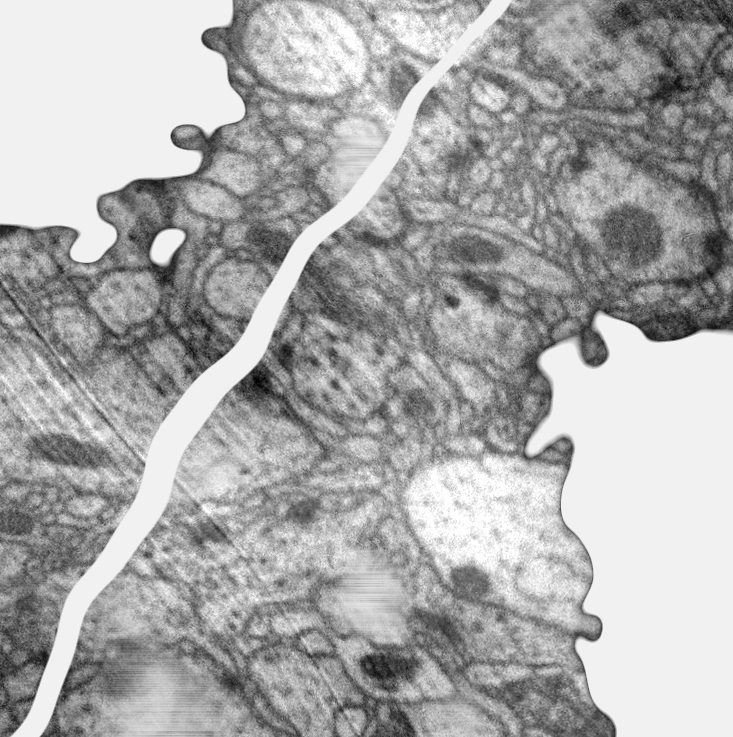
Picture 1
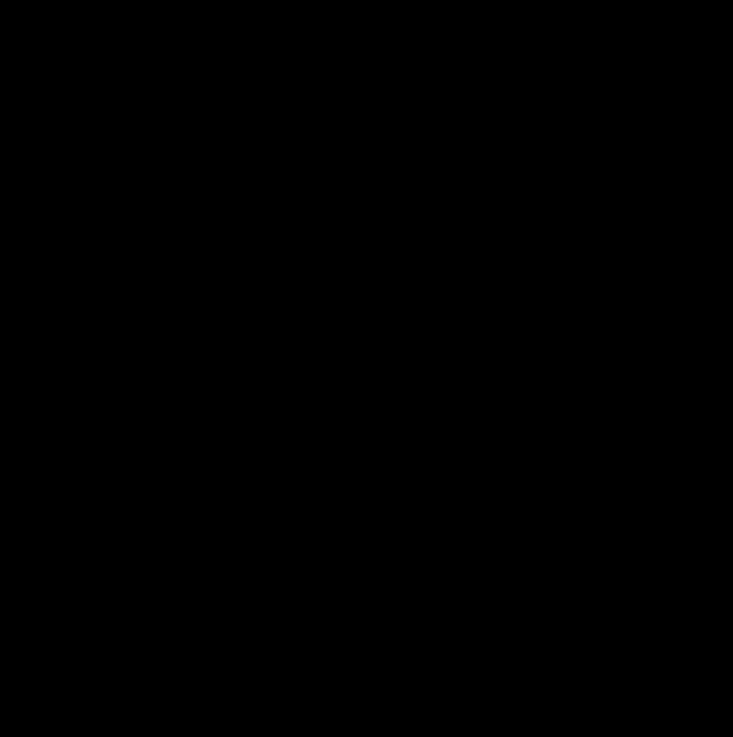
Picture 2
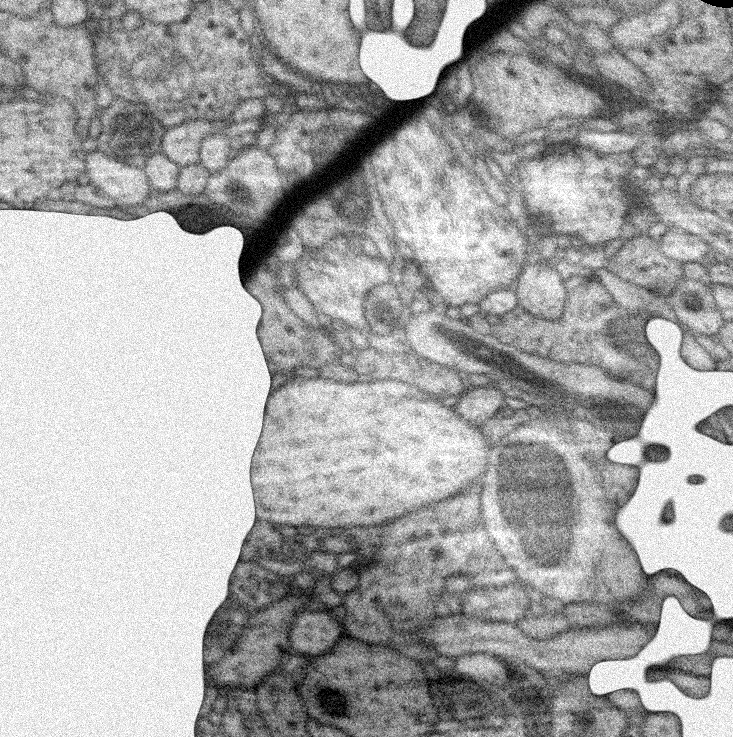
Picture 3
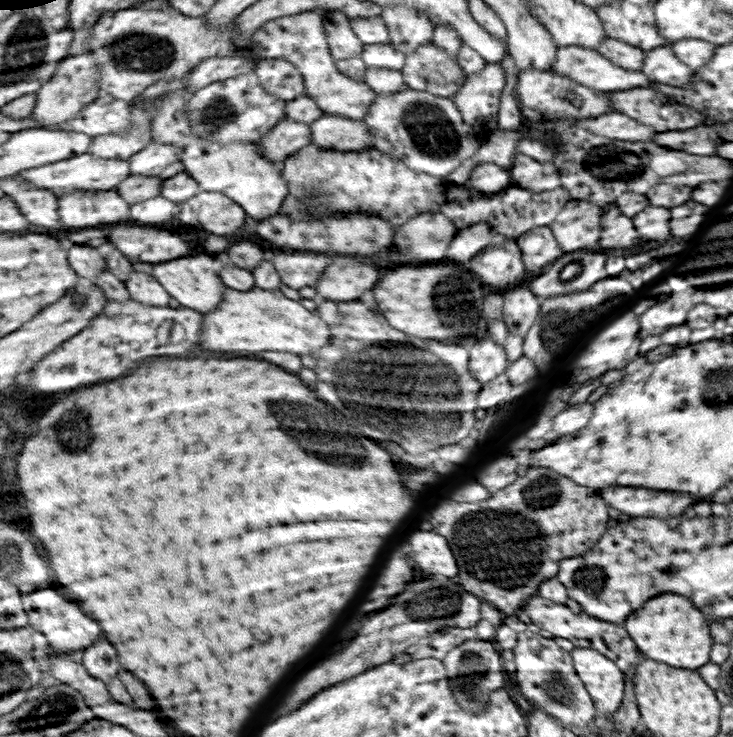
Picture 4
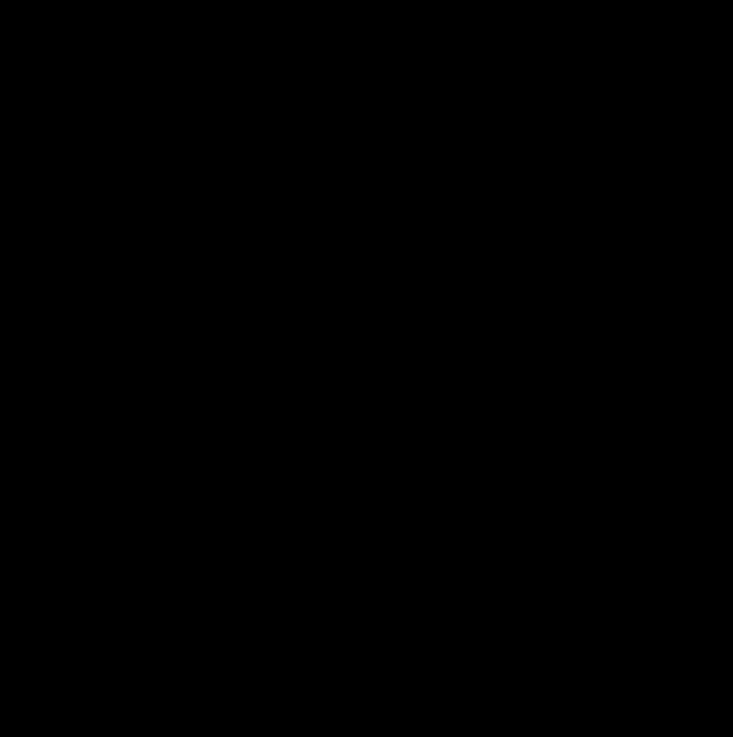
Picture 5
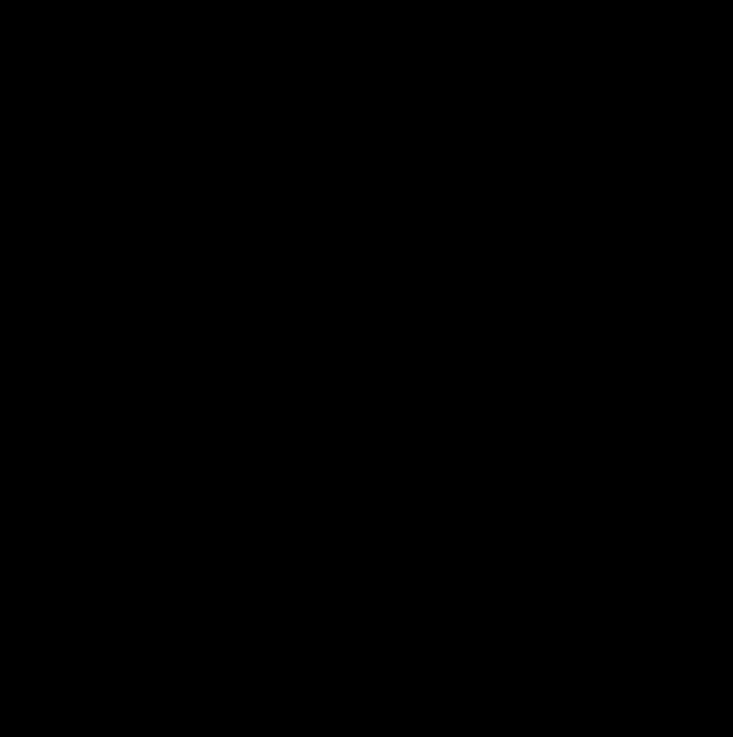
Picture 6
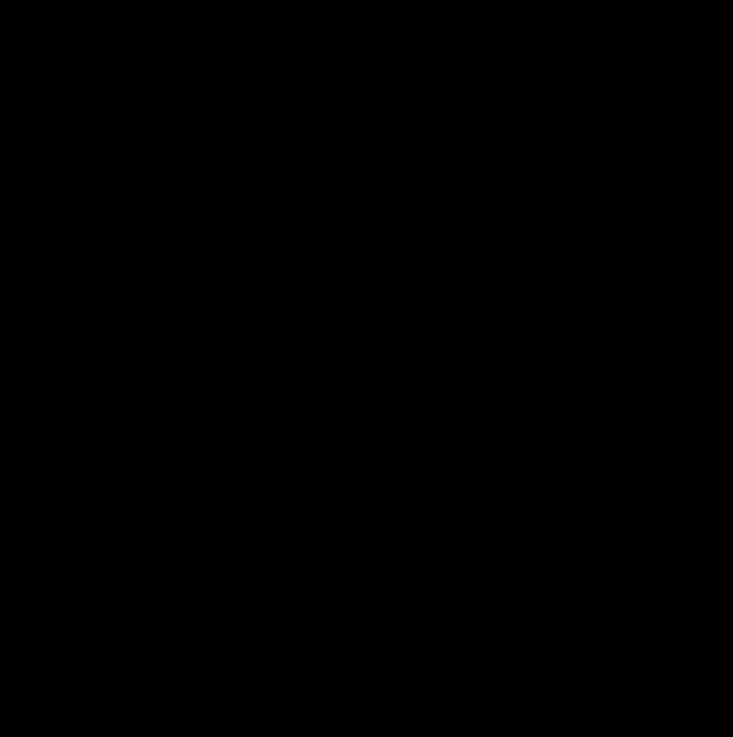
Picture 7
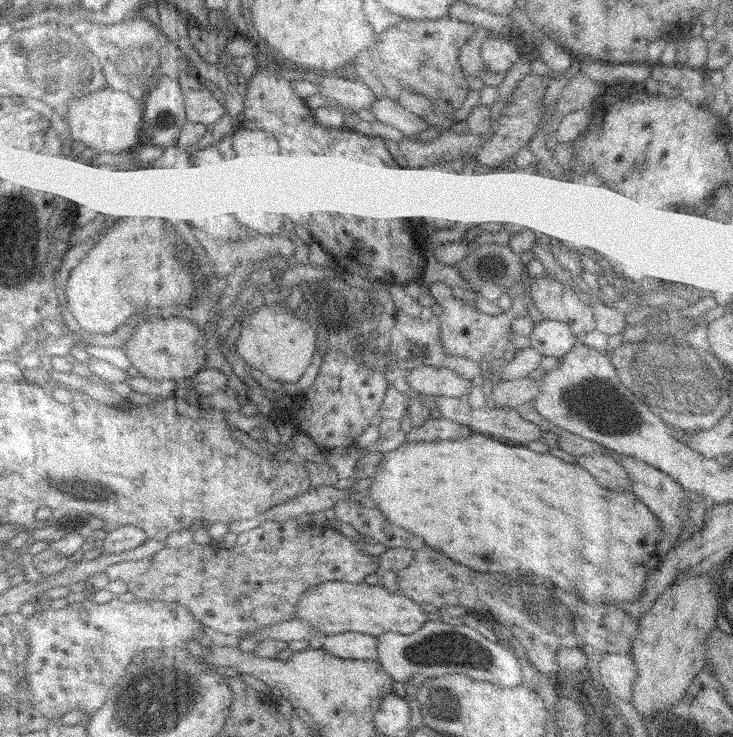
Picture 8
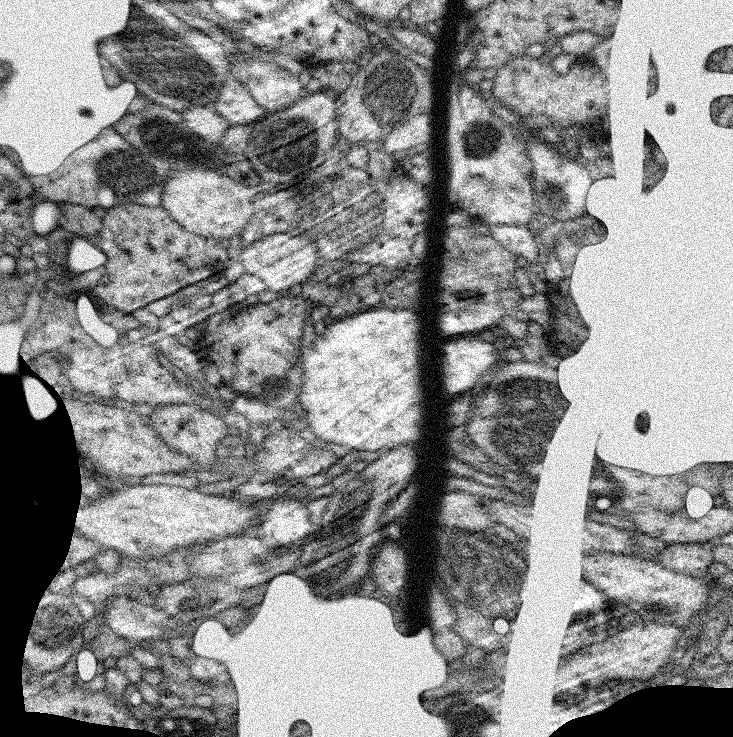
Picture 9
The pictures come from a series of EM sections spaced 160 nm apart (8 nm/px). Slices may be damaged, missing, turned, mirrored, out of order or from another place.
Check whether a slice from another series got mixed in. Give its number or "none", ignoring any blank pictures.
4

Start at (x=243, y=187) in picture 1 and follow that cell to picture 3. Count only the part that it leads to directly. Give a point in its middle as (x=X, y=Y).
(x=251, y=187)

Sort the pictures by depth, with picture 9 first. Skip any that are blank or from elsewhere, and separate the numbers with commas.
9, 3, 8, 1

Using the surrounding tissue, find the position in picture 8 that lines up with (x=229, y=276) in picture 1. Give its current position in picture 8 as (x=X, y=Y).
(x=280, y=332)

